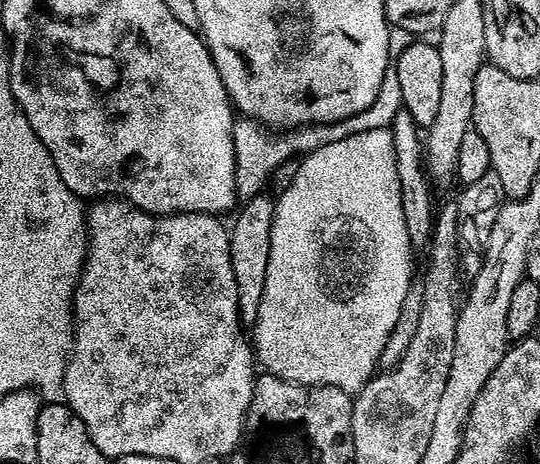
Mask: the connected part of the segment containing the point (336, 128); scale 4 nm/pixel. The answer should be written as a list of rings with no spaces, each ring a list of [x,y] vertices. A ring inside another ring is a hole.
[[[388,70],[372,105],[366,107],[360,114],[338,120],[336,123],[306,124],[287,130],[270,131],[259,126],[257,121],[253,121],[249,117],[235,115],[233,146],[239,197],[247,200],[263,191],[271,179],[273,170],[288,158],[310,155],[311,152],[322,146],[332,145],[334,142],[351,137],[352,134],[363,133],[365,130],[389,127],[401,108],[402,95],[400,94],[399,78],[392,70]]]

